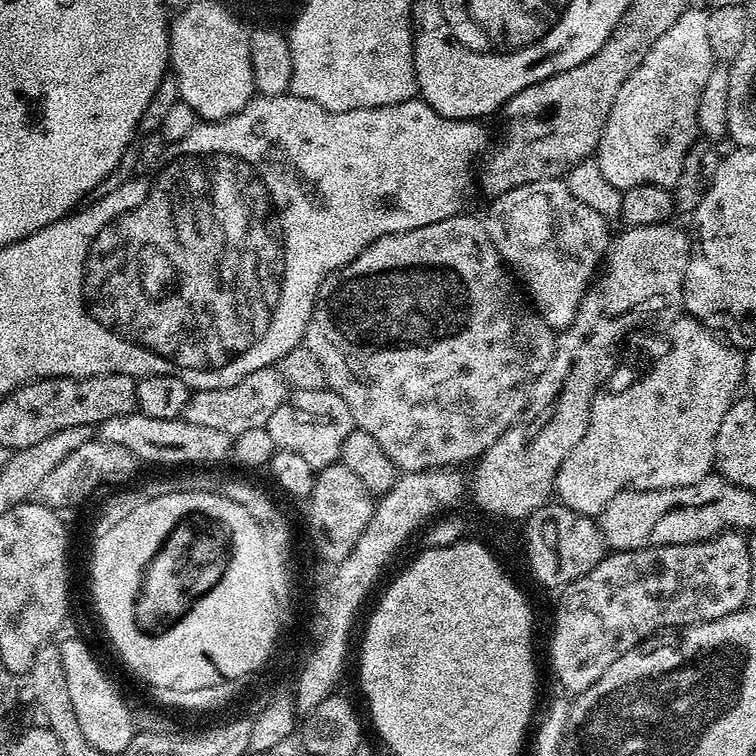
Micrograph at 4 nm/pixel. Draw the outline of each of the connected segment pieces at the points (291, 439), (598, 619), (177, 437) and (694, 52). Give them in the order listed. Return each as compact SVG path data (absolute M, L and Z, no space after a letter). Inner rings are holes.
M322 387L318 390L293 391L284 404L270 414L266 427L277 449L290 450L300 455L311 468L319 470L339 461L342 442L346 442L346 434L352 432L356 423L350 414L350 406L342 402L340 395Z
M729 530L718 533L712 540L690 542L689 544L667 544L657 548L639 548L633 552L612 552L605 555L604 560L598 562L598 566L594 566L594 570L590 570L590 574L582 574L582 578L570 582L559 593L560 601L557 602L556 613L552 616L552 637L548 640L548 660L552 663L552 672L556 675L557 682L566 691L572 692L571 694L579 694L586 691L590 686L594 686L594 682L598 682L598 678L602 678L602 674L606 674L606 670L610 670L610 665L613 662L618 662L618 658L622 658L622 654L626 654L626 650L638 646L648 636L652 636L656 632L662 632L665 628L685 628L691 624L714 622L714 618L734 614L739 608L745 607L748 604L748 595L750 594L750 550L748 549L748 541L749 537L743 531Z
M133 414L122 418L106 418L106 422L98 425L99 439L114 446L124 446L130 454L136 456L137 461L148 464L184 464L180 466L212 466L219 460L227 461L232 450L232 438L222 430L213 430L207 426L194 426L194 422L186 422L184 419L167 420L166 418L150 418Z
M693 6L654 42L642 66L626 78L610 118L602 130L594 159L610 186L621 190L653 184L671 189L680 181L684 159L698 139L698 102L714 67L710 50L710 18L705 9Z

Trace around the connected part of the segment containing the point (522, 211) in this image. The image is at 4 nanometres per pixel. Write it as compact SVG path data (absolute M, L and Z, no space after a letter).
M563 179L523 184L495 197L491 204L492 209L486 215L486 227L498 254L518 277L523 291L530 297L546 326L554 330L568 328L574 322L574 314L578 314L578 306L588 293L588 286L597 275L607 253L610 243L609 221L586 206L586 202L578 202L578 198L570 194Z

